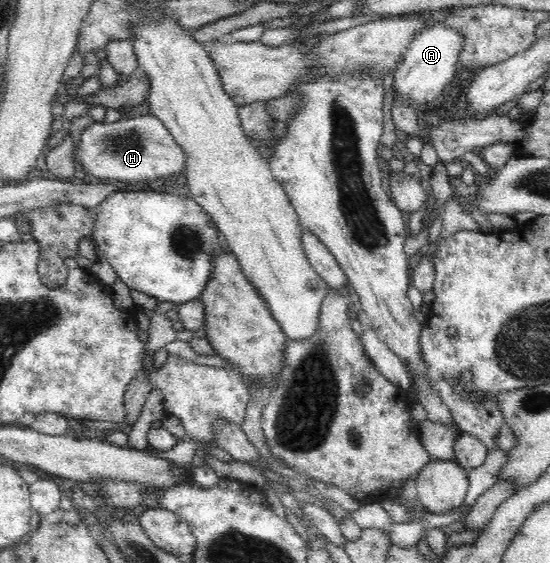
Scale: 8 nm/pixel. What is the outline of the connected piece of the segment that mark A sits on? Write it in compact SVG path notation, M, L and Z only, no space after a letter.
M443 25L423 29L417 35L403 61L394 70L392 84L394 101L413 104L416 110L423 103L433 104L435 97L445 90L445 86L453 83L459 54L463 50L463 37L455 29Z

